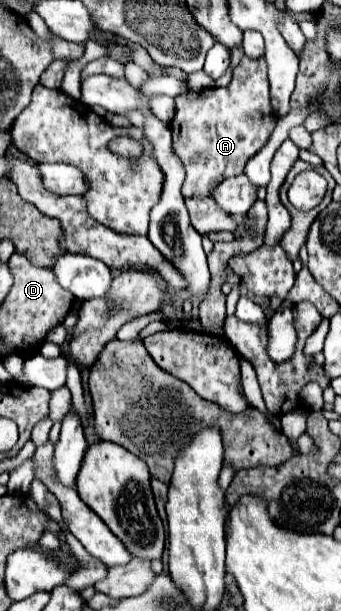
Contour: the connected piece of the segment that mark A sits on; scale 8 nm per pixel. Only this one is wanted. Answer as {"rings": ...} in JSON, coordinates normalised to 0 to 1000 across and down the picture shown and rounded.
{"rings":[[[713,93],[683,113],[683,129],[660,146],[548,146],[513,159],[513,169],[519,182],[496,211],[507,218],[507,250],[543,273],[537,322],[607,322],[648,293],[707,286],[724,260],[789,231],[812,195],[789,162],[777,97]]]}

